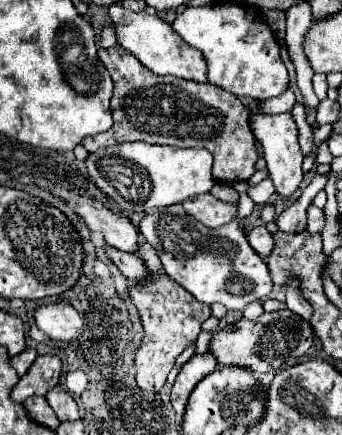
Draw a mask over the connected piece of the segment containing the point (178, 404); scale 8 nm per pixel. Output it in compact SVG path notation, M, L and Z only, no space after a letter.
M193 355L179 371L175 383L173 383L173 393L171 393L171 403L175 413L181 417L185 413L185 405L187 399L191 395L191 391L195 389L195 385L207 377L211 371L215 371L217 361L211 355Z

